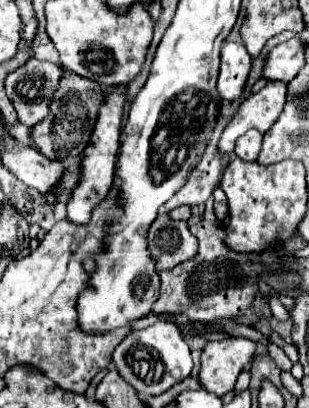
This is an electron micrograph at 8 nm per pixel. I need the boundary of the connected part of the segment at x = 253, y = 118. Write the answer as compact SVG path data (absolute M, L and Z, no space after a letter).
M277 80L269 82L261 92L249 94L239 106L227 130L223 132L219 140L219 150L223 150L223 154L231 154L235 140L249 128L267 132L283 112L285 102L287 102L287 84Z

